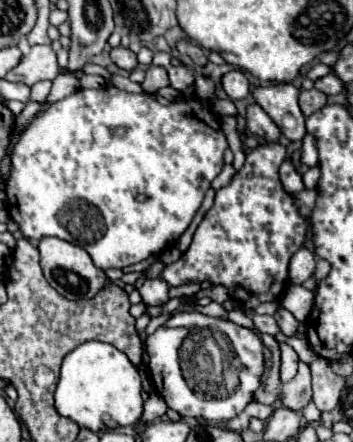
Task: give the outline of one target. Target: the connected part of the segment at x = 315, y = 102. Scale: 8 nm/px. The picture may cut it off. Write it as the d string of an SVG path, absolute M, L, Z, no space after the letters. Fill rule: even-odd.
M300 90L300 108L306 116L314 114L316 110L324 108L326 106L326 96L318 90Z

